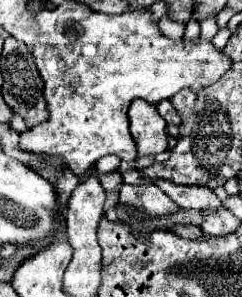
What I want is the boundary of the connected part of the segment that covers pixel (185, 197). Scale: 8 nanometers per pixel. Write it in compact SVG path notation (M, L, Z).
M154 182L158 188L162 188L180 208L192 208L192 210L204 210L204 208L220 208L222 202L216 198L216 194L210 188L202 186L178 186L174 182Z

